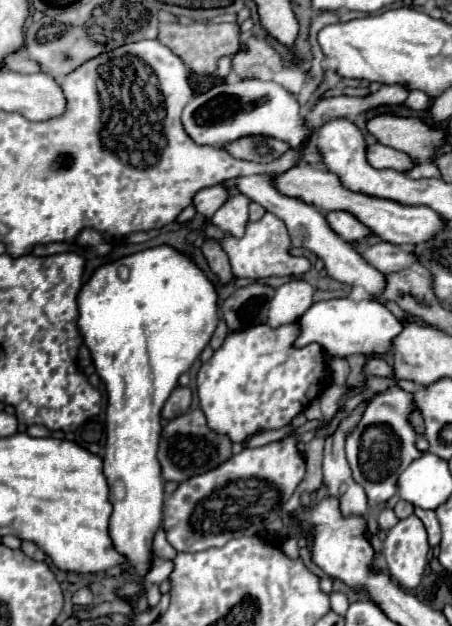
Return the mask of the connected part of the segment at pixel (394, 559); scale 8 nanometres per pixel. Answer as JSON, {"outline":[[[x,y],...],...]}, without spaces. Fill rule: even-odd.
{"outline":[[[416,515],[400,519],[390,531],[382,547],[386,569],[402,587],[414,589],[420,583],[428,563],[428,533]]]}

